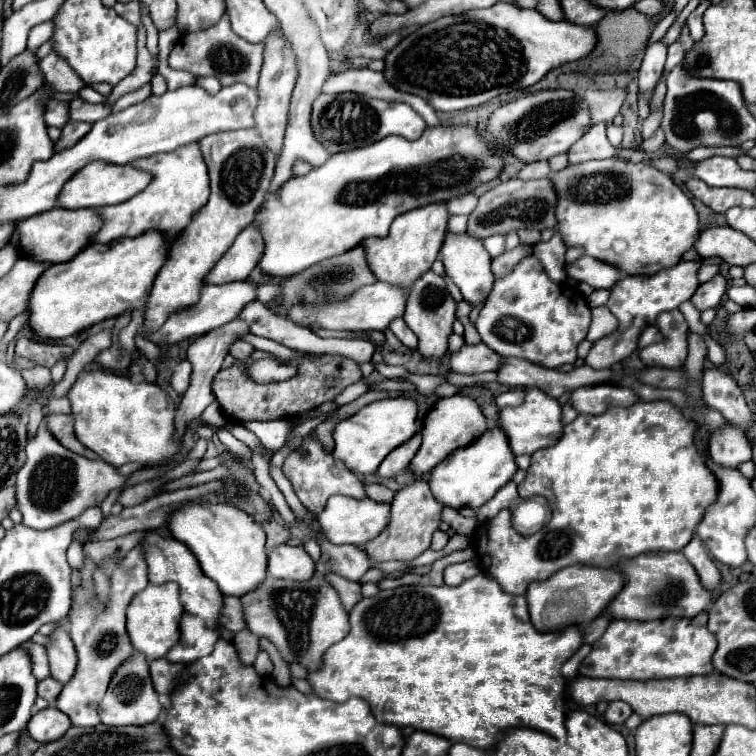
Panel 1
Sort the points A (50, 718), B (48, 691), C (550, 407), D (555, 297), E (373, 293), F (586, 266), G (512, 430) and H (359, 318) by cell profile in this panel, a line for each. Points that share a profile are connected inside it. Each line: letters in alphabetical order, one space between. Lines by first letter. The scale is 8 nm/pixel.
A
B
C G
D
E H
F

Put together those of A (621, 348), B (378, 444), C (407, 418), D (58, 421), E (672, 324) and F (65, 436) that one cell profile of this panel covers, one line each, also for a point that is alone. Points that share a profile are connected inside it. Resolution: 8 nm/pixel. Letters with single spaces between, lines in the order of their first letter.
A
B C
D F
E

